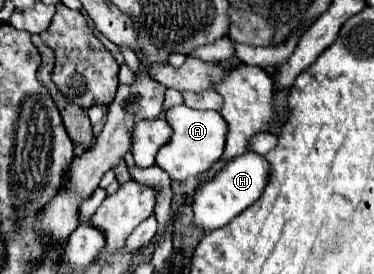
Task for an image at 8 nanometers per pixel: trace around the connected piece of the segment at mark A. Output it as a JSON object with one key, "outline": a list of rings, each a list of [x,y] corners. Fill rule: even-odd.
{"outline":[[[175,105],[167,111],[167,121],[173,127],[173,137],[157,153],[157,165],[169,173],[171,179],[185,181],[207,171],[211,163],[221,159],[227,137],[227,123],[217,111],[197,111],[187,105]]]}

